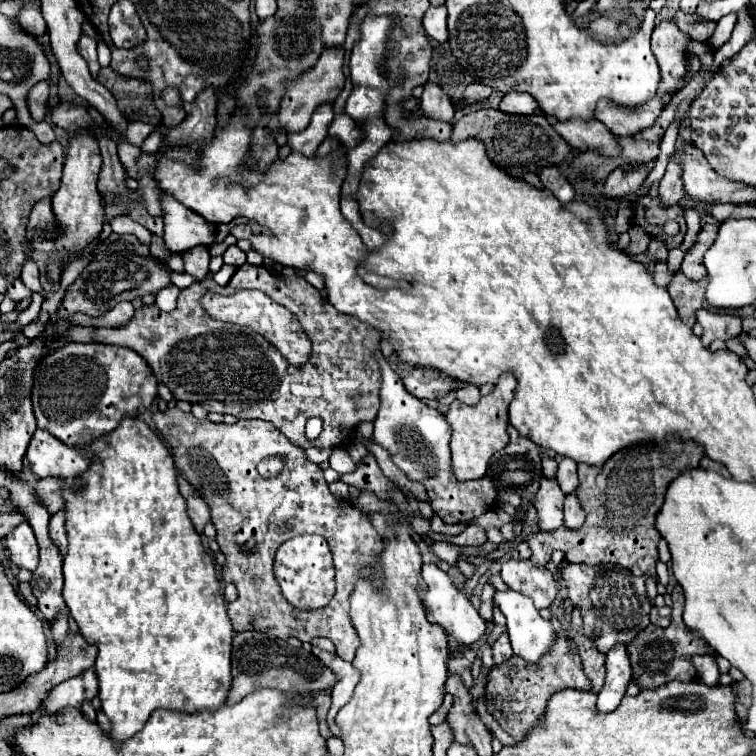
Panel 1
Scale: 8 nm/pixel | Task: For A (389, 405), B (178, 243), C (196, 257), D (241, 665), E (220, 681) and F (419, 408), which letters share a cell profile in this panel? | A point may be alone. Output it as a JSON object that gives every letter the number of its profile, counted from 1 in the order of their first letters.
{"A":1,"B":2,"C":3,"D":4,"E":5,"F":1}

